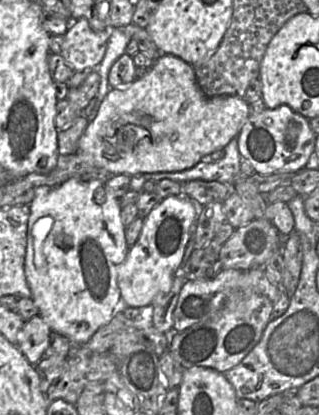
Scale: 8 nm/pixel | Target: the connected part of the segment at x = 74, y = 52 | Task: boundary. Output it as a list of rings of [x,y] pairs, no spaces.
[[[81,17],[71,22],[64,35],[61,56],[75,71],[96,70],[107,50],[108,32],[96,32],[88,20]]]

